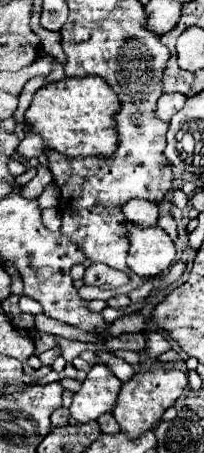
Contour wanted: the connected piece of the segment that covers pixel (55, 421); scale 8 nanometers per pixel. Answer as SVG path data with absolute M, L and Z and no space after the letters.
M63 406L58 408L58 410L51 415L51 423L53 427L66 426L68 425L68 422L70 422L70 412L69 409L64 408Z

